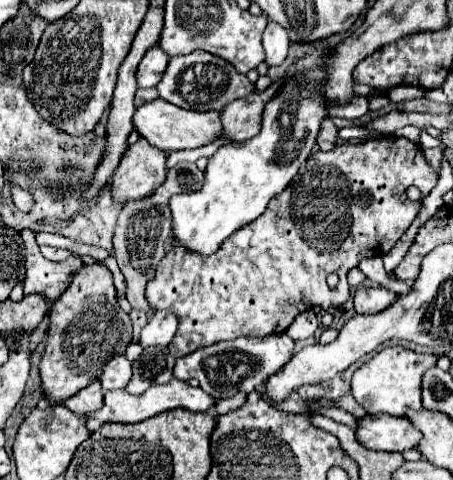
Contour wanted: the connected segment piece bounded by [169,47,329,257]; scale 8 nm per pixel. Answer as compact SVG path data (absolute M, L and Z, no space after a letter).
M315 47L311 53L307 53L307 57L299 59L289 69L289 75L285 77L287 85L283 87L283 91L267 103L267 109L263 111L261 133L249 141L229 143L229 145L219 147L217 153L207 163L203 187L199 191L195 191L193 195L173 195L171 197L169 207L171 207L171 215L173 215L175 245L185 247L187 251L203 255L203 257L213 255L215 251L219 251L221 243L229 235L233 235L237 229L255 221L265 211L269 199L275 197L277 193L281 193L287 187L287 183L297 175L301 163L311 155L311 151L315 147L315 137L317 137L321 121L327 117L327 107L323 107L325 99L323 99L323 91L321 91L325 75L323 75L323 71L319 71L325 63L327 53L329 51L323 47Z

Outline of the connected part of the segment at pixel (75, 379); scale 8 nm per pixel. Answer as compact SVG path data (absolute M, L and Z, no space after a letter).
M103 263L83 265L71 275L69 287L49 309L47 345L39 363L41 391L51 405L65 403L71 395L91 385L103 373L103 367L115 357L123 355L133 341L131 319L117 303L113 275Z

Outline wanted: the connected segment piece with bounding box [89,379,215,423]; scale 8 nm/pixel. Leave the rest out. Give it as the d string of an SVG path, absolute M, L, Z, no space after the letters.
M171 379L167 385L149 387L141 395L129 395L127 391L107 391L103 409L91 413L89 419L97 419L101 423L107 423L107 421L115 421L115 423L139 423L139 421L145 421L145 419L155 417L159 413L171 411L171 409L187 409L187 411L193 411L193 413L207 413L209 409L213 411L213 407L215 407L215 399L211 395L207 395L205 391L201 391L201 387L191 387L185 381Z

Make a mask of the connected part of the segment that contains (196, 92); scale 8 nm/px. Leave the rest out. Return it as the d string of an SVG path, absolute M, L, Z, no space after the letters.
M193 51L183 57L171 57L169 65L165 69L165 75L161 83L157 85L159 97L183 107L183 109L193 109L193 111L221 111L227 103L241 99L253 91L253 83L241 73L235 71L229 63L225 63L221 57L215 57L207 51Z

